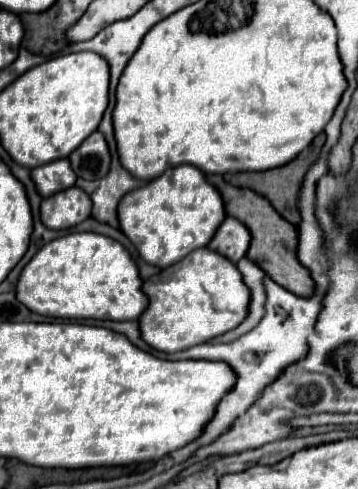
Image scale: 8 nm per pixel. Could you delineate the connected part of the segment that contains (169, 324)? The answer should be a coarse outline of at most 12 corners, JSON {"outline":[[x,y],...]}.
{"outline":[[206,248],[144,280],[150,348],[202,344],[246,318],[238,268]]}

